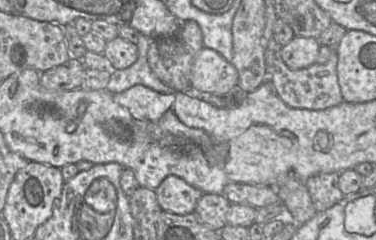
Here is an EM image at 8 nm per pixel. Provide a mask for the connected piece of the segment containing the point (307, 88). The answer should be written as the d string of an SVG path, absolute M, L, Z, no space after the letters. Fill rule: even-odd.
M274 37L267 41L265 61L267 80L271 82L277 95L286 105L295 109L325 110L343 102L337 76L338 55L336 47L332 49L326 64L315 63L300 70L291 70L286 66L281 56L282 47Z

